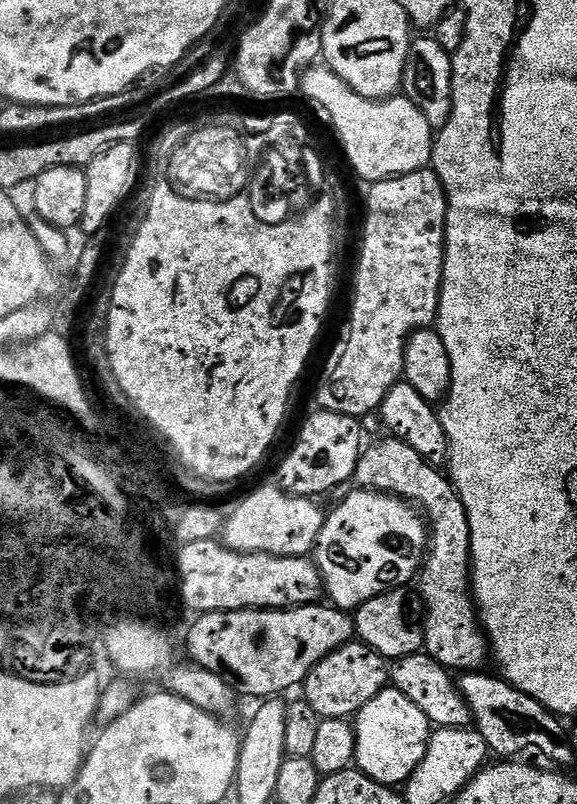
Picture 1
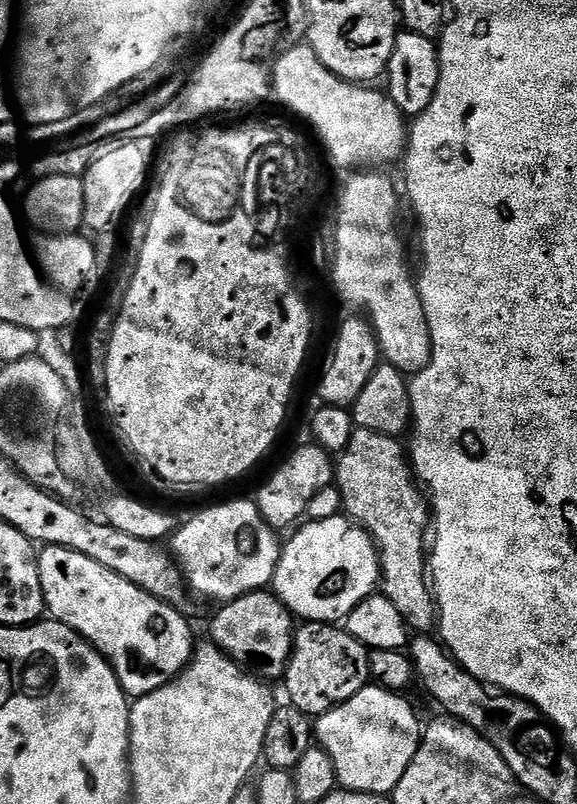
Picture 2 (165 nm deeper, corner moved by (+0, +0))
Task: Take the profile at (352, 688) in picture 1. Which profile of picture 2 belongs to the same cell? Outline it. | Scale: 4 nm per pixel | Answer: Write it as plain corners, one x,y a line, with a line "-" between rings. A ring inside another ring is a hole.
301,623
292,637
292,656
288,659
288,668
282,677
282,685
288,691
287,699
307,716
319,718
333,706
354,698
354,694
369,687
368,654
369,649
343,627
336,624

